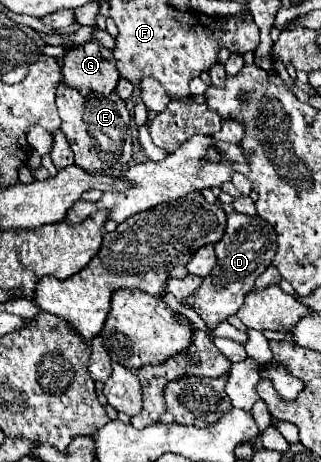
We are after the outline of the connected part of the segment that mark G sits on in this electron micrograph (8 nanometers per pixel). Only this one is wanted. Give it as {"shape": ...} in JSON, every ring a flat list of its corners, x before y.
{"shape":[[97,41,71,49,63,57,63,79,67,85,77,87,83,95,111,93,119,79,113,51]]}

